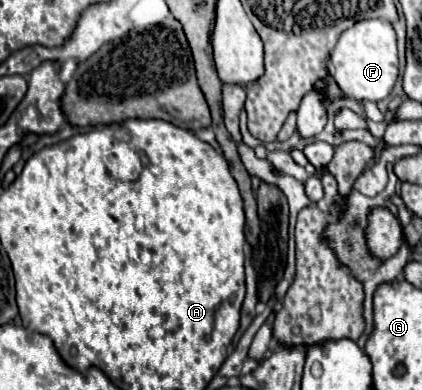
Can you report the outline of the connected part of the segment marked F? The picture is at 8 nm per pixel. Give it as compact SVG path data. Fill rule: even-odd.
M359 20L351 28L347 28L339 36L333 50L331 76L345 96L359 102L379 102L387 98L399 78L397 38L393 26L387 20Z

